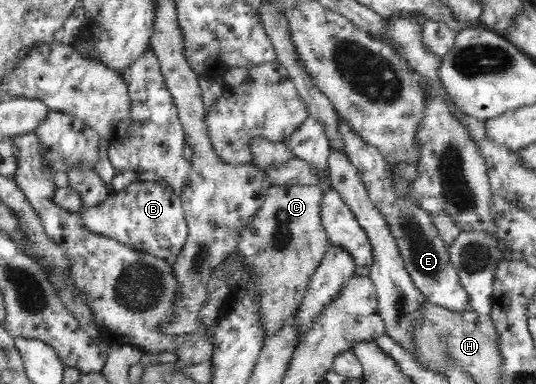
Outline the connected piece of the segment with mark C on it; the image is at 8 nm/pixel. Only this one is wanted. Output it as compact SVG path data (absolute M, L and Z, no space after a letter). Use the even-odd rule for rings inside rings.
M272 185L266 198L261 204L256 216L248 222L241 232L241 239L236 251L243 256L243 262L253 268L253 283L247 286L247 292L255 294L255 304L259 314L259 321L265 338L276 334L282 324L297 311L303 301L312 275L322 262L326 251L331 246L328 235L322 226L321 204L324 196L323 188L318 185Z

